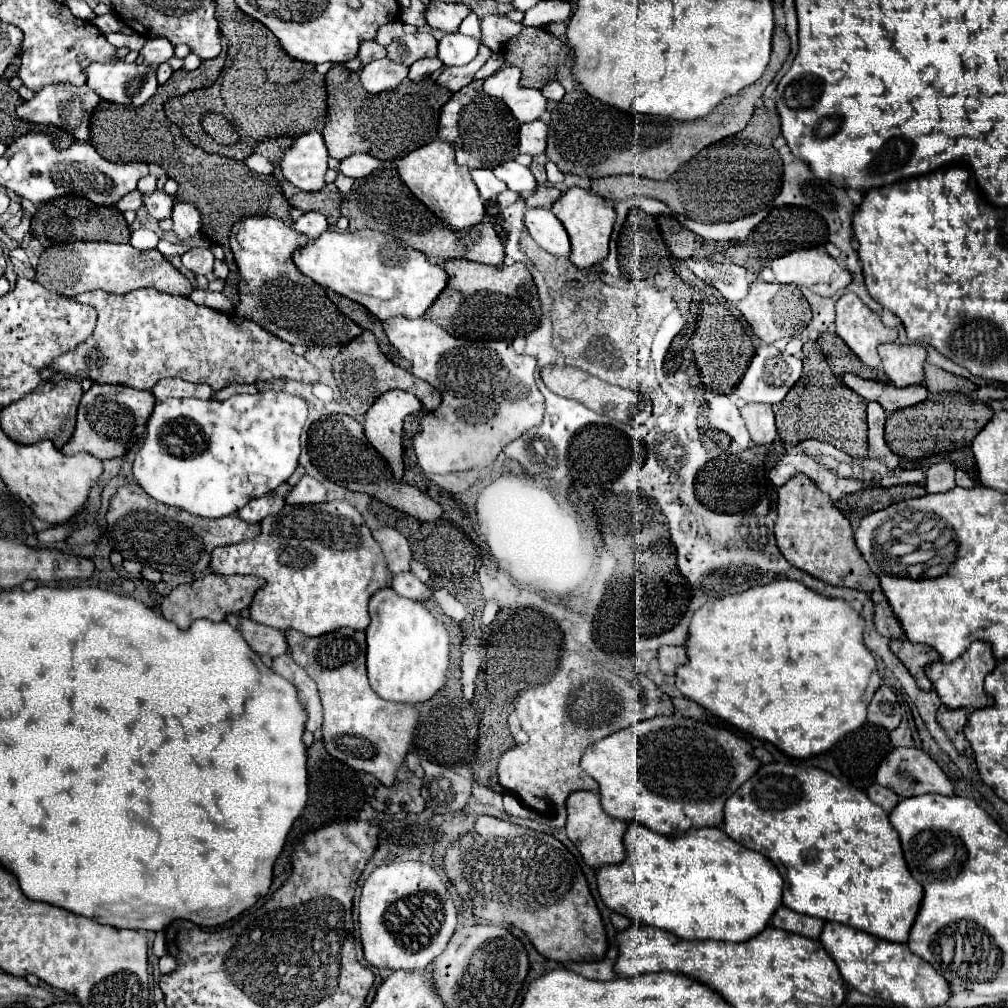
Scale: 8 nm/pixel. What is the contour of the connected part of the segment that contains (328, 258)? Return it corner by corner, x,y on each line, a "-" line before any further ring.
329,228
319,238
309,240
303,248
295,250
293,262
305,276
363,304
379,320
393,316
423,316
447,284
447,272
441,266
429,264
419,250
395,240
395,236
375,230
339,232

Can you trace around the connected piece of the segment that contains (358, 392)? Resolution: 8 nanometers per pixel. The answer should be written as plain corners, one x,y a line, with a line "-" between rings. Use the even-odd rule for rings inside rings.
363,330
361,336
353,338
353,342
345,344
339,350
339,354
333,358
333,376
335,376
335,382
341,390
341,394
345,396
345,400
361,416
371,408
371,404
377,400
377,396
381,396
383,392
391,390
391,388
401,388
405,392
413,392
425,410
435,410
441,404
441,396
435,388
429,390
427,382
423,382
421,378
413,376
411,372
395,366
393,362
389,362
383,356
383,352
379,350
379,346
375,342
375,336
369,330

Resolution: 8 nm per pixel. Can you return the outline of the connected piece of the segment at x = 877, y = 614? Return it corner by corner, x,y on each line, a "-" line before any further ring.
873,590
871,600
873,600
873,624
875,624
877,632
891,640
903,638
903,630
895,618
895,614
889,608
885,594
881,590

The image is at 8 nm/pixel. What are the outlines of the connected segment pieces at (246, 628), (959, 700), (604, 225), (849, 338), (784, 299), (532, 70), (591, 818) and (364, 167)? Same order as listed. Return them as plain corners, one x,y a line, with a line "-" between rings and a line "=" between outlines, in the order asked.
227,616
227,622
237,628
245,642
259,654
267,654
271,658
277,658
281,654
287,652
287,640
285,640
285,632
271,628
271,626
263,626
257,624
251,618
241,618
241,616
=
973,642
965,654
953,662
933,662
933,664
927,664
925,666
925,676
931,680
933,688
937,690
939,694
939,700
945,708
951,708
951,710
979,710
979,708
989,708
993,704
993,698
985,694
983,690
983,680
985,676
995,668
995,658
993,658
993,652
991,652
991,646
987,642
=
573,186
551,206
551,212
559,218
559,222
565,226
565,230
571,238
571,256
569,258
577,268
589,268
607,258
609,236
611,236
611,230
615,224
615,210
601,196
=
853,292
843,294
837,300
837,334
847,346
865,362
881,362
877,346
883,342
895,342
897,330
883,326
877,312
867,308
=
755,280
749,286
749,294
741,302
737,302
737,310
751,324
753,332
767,344
779,340
779,338
801,334
803,328
811,320
809,302
807,302
807,298
801,294
801,290
795,284
779,284
779,282
=
535,26
523,28
517,36
507,40
507,44
503,46
503,56
505,56
505,64
517,66
521,70
521,86
527,86
527,88
541,88
541,84
549,76
555,76
559,64
571,62
569,48
561,40
557,40
551,32
=
579,790
567,798
567,826
565,828
567,828
569,840
577,846
585,864
589,864
591,868
599,868
603,864
619,864
621,860
625,860
623,834
627,830
627,822
607,816
601,808
601,800
597,792
=
359,152
355,156
349,156
349,158
341,160
339,172
349,176
349,178
363,178
363,176
369,176
379,166
381,166
381,160
377,160
375,156
365,154
365,152

